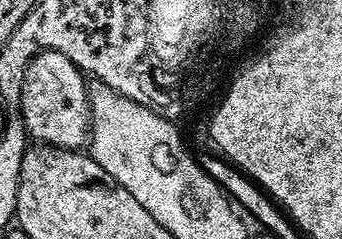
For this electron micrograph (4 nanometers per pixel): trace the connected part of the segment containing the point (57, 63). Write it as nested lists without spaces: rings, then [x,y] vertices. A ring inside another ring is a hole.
[[[40,51],[30,61],[23,77],[19,110],[28,138],[38,144],[81,149],[89,142],[87,79],[64,51]]]

